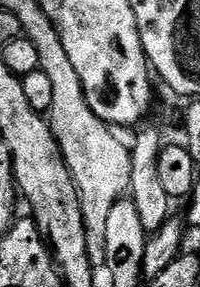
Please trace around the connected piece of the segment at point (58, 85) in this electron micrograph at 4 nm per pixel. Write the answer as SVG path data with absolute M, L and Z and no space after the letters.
M63 40L52 43L52 49L46 49L43 53L41 70L46 71L52 81L54 97L48 118L66 158L66 164L70 167L74 183L78 187L90 262L102 265L106 262L106 234L112 205L116 205L130 190L132 177L130 147L122 144L113 135L115 132L111 124L96 117L96 113L88 105L80 77L68 53L64 51Z

